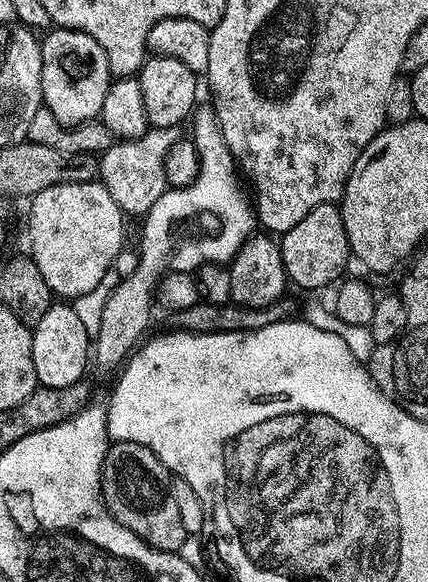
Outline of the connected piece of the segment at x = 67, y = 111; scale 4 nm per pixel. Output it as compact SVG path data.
M53 28L41 38L41 55L41 100L51 116L55 116L59 124L74 128L94 121L103 108L103 96L107 96L111 81L107 52L83 32Z

